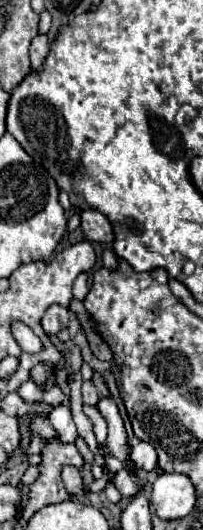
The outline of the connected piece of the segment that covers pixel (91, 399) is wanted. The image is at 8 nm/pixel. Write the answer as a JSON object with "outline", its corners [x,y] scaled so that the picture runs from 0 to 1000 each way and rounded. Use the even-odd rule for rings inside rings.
{"outline":[[[448,717],[409,721],[409,762],[468,766],[478,758],[488,758],[488,747],[478,747],[478,736],[468,736],[458,721],[448,721]]]}

